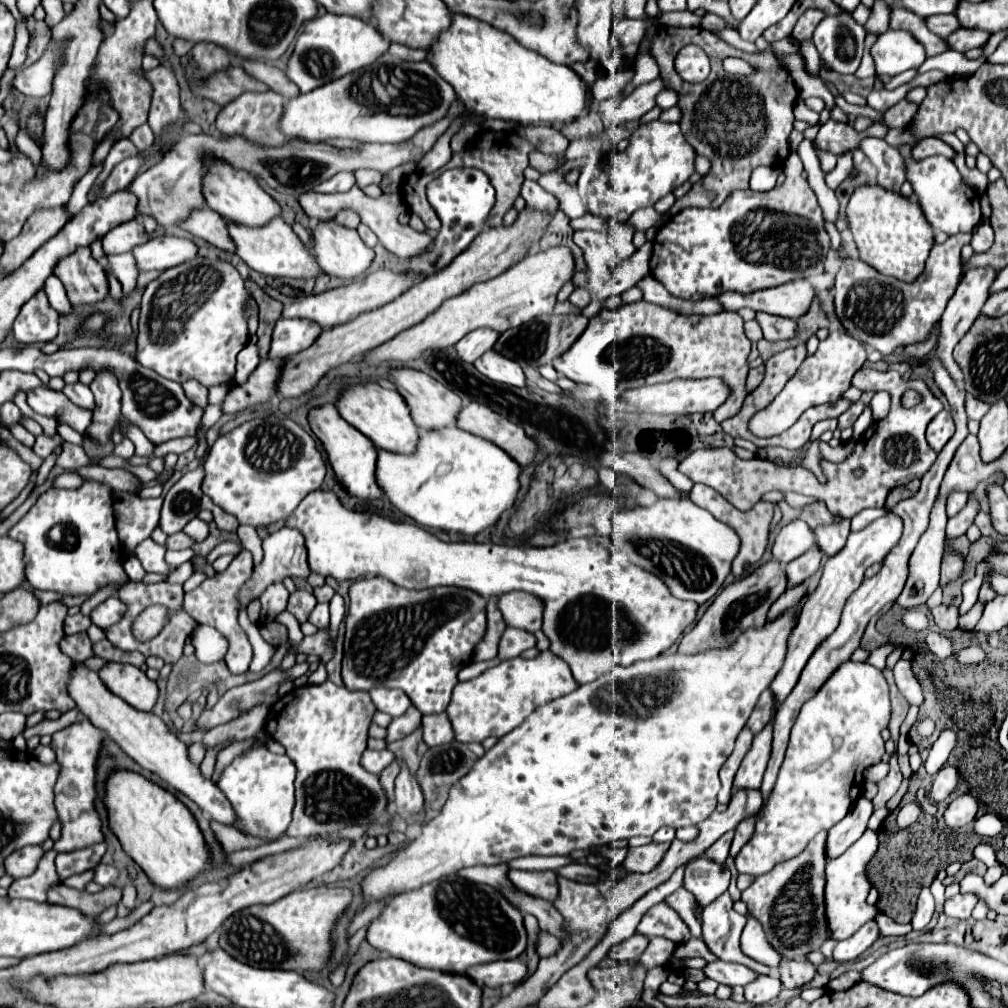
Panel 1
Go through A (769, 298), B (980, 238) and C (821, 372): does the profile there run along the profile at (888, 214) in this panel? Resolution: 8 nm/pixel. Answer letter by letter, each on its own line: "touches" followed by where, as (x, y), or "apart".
A: apart
B: apart
C: apart

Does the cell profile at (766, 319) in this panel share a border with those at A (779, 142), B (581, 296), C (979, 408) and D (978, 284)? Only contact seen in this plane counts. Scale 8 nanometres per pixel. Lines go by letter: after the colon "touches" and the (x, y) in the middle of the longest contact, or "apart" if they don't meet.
A: apart
B: apart
C: apart
D: apart

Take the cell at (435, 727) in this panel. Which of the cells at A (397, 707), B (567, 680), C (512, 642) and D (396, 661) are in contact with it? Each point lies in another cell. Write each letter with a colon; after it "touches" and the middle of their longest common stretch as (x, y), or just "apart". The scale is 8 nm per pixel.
A: apart
B: touches (451, 725)
C: apart
D: touches (434, 713)

